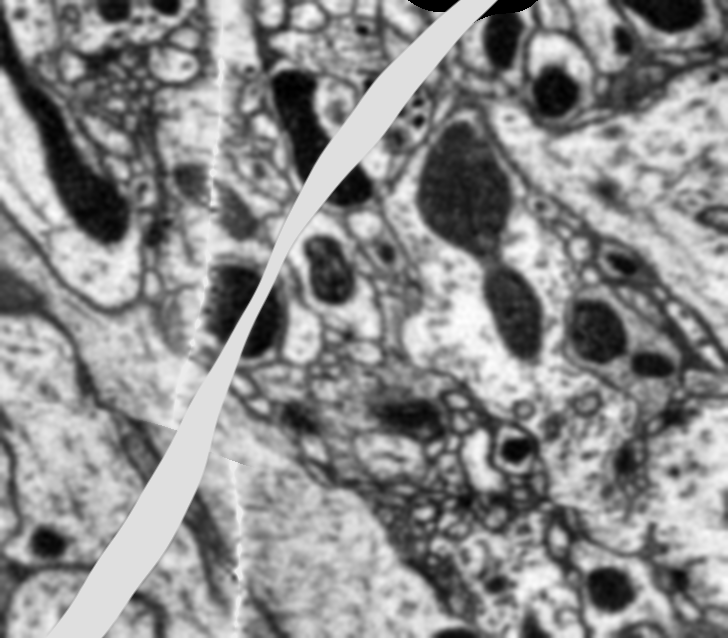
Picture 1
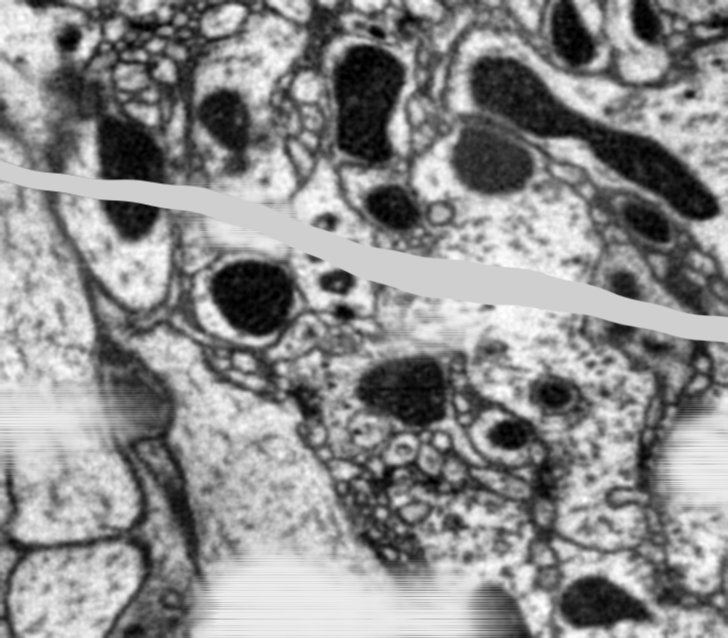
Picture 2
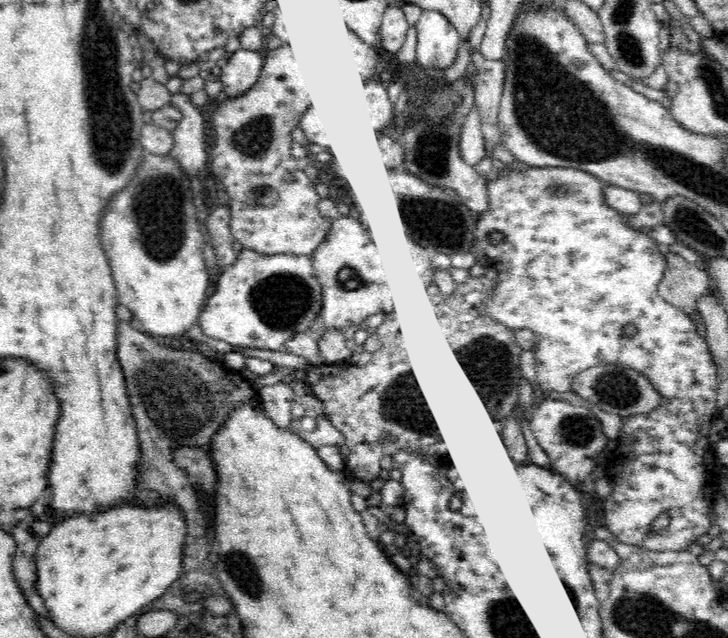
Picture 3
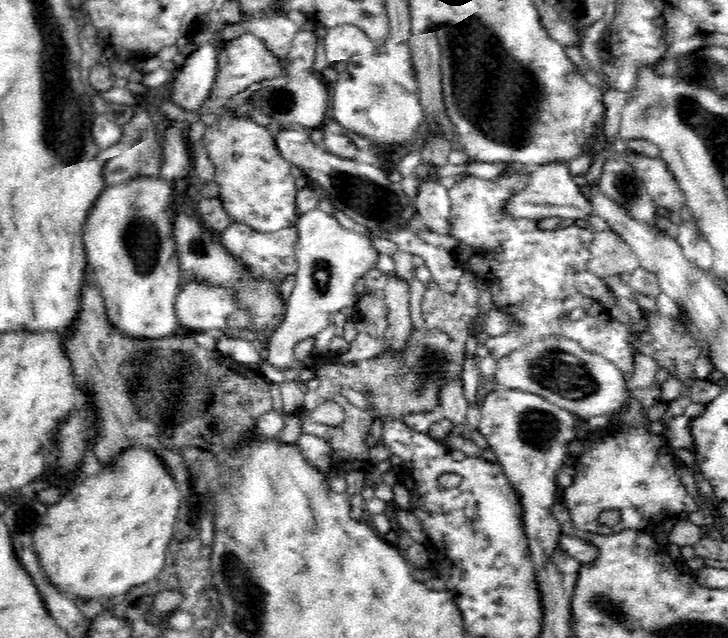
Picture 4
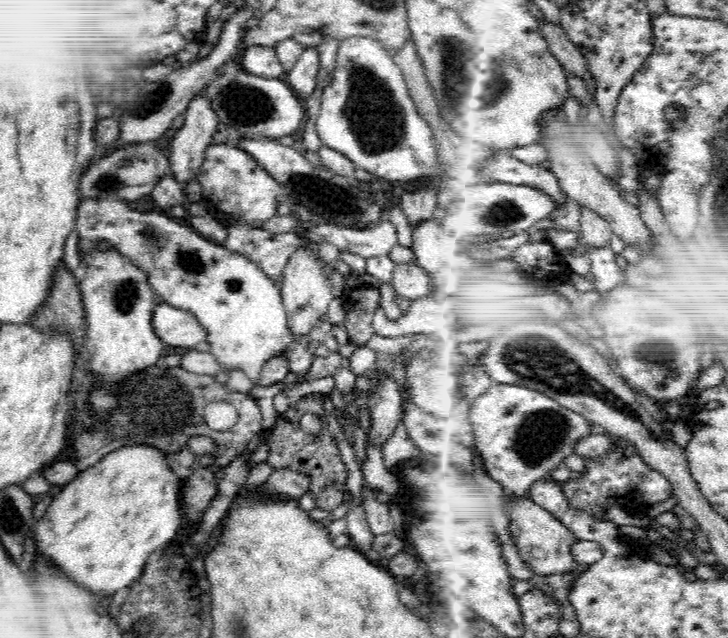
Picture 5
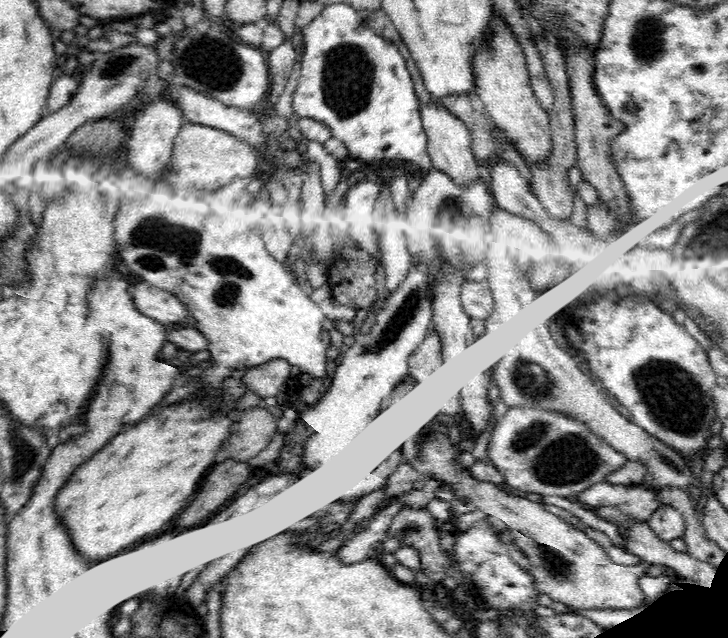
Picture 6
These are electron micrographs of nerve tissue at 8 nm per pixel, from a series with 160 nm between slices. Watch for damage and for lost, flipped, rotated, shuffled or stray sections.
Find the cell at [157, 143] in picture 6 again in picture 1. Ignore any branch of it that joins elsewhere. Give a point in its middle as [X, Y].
[167, 64]

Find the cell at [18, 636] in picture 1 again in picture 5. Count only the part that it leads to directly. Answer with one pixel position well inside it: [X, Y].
[100, 532]

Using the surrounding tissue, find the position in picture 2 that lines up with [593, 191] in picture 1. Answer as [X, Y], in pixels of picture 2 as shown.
[623, 157]

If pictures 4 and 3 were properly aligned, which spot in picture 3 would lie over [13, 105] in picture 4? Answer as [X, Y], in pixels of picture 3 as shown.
[61, 107]

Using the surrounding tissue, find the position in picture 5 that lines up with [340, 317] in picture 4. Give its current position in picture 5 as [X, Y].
[328, 331]

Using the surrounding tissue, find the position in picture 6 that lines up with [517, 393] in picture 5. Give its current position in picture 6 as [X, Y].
[529, 424]

